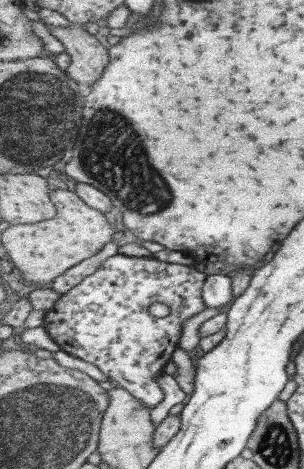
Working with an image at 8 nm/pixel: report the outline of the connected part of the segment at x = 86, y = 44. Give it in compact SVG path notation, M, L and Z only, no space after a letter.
M70 22L68 27L63 27L42 23L65 46L65 52L72 56L71 66L67 70L69 76L91 88L102 78L109 64L110 50L85 30L83 24Z

